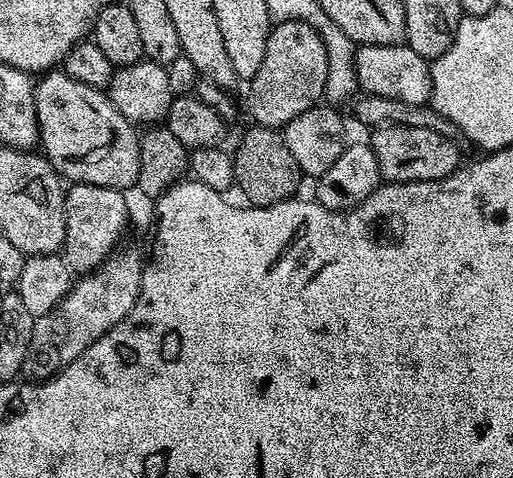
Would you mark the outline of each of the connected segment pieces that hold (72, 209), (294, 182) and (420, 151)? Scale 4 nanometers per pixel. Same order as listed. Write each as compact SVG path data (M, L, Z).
M73 183L64 194L66 238L62 255L76 274L87 274L100 267L116 251L128 224L128 204L119 188Z
M252 126L252 129L240 140L240 145L234 148L232 158L235 187L244 191L249 205L265 208L283 200L291 200L297 195L302 181L302 173L298 162L294 162L294 154L290 154L290 146L286 146L283 131L274 128Z
M388 124L385 128L375 129L371 135L370 143L378 158L380 175L393 184L441 180L461 167L460 148L452 136L405 124Z

